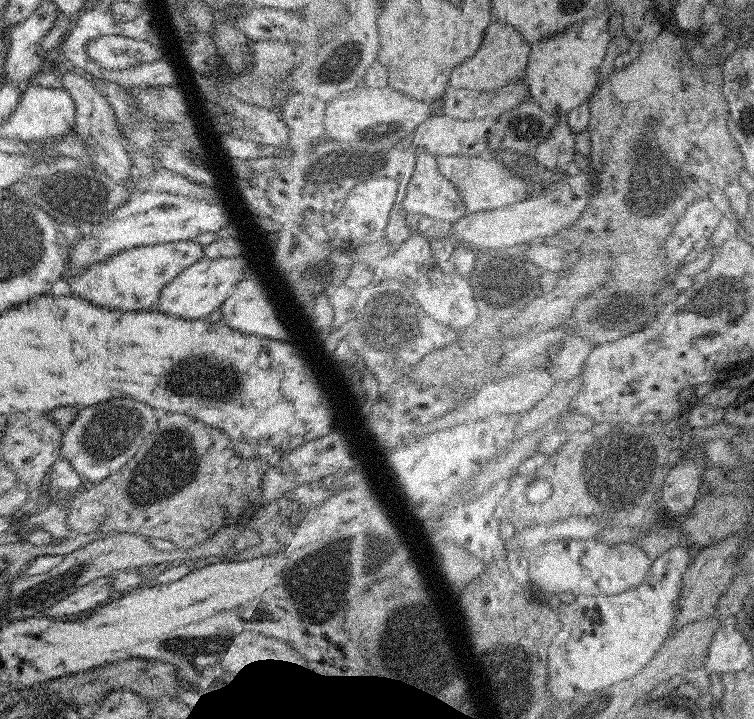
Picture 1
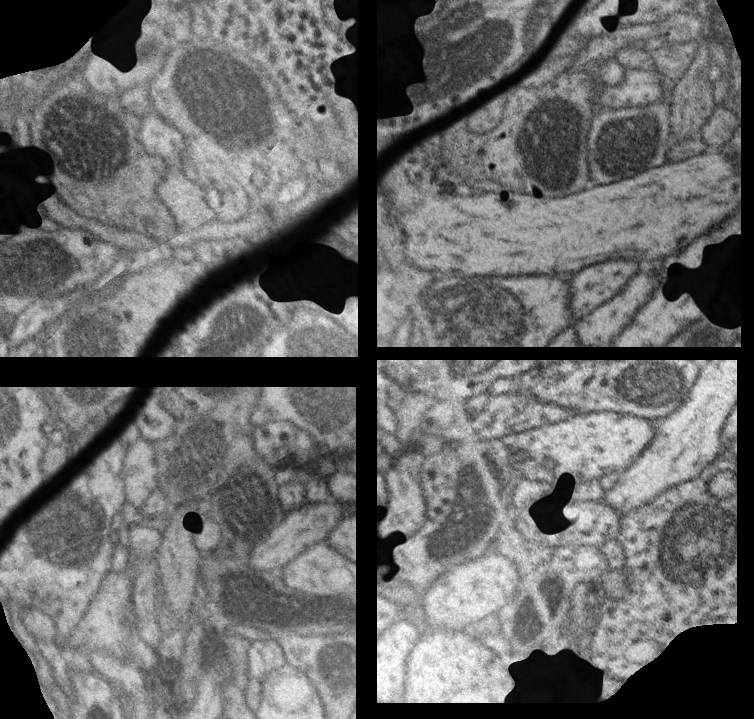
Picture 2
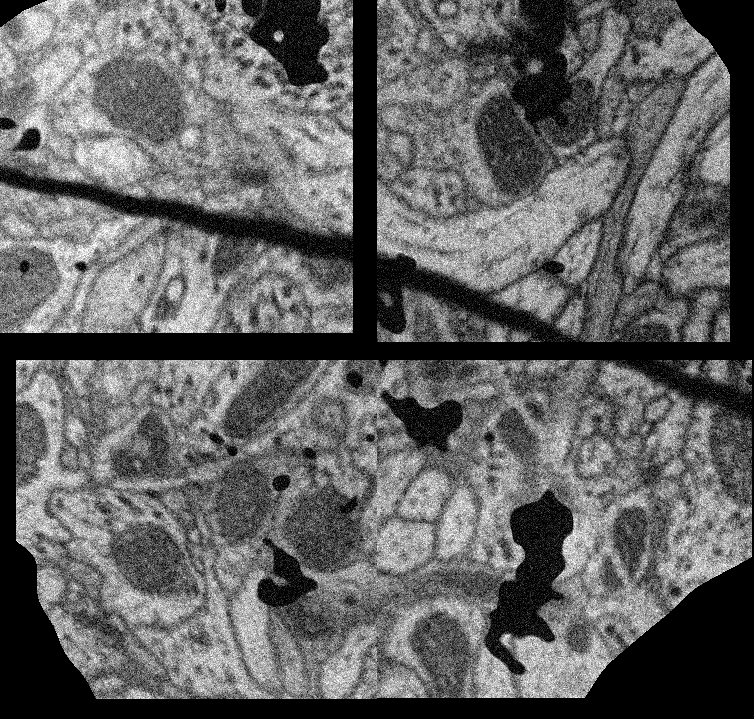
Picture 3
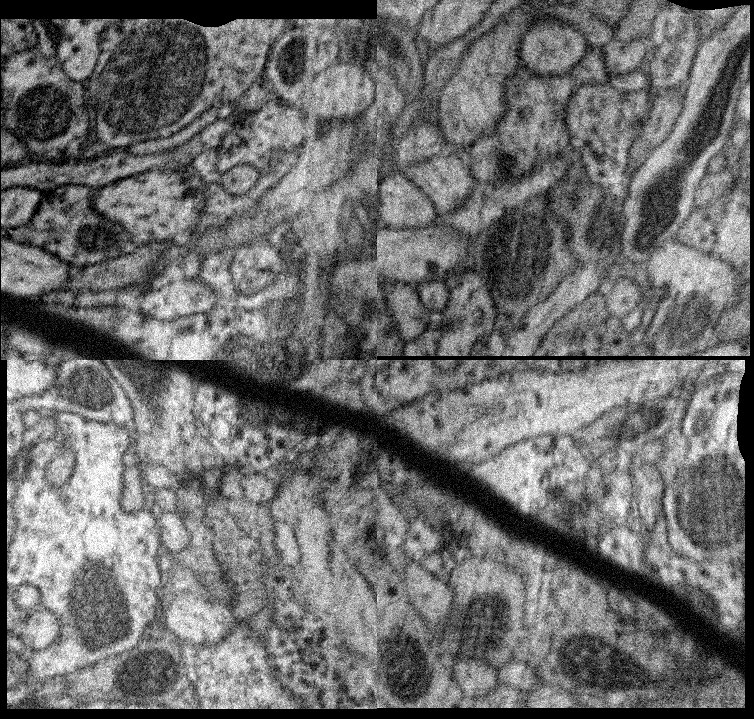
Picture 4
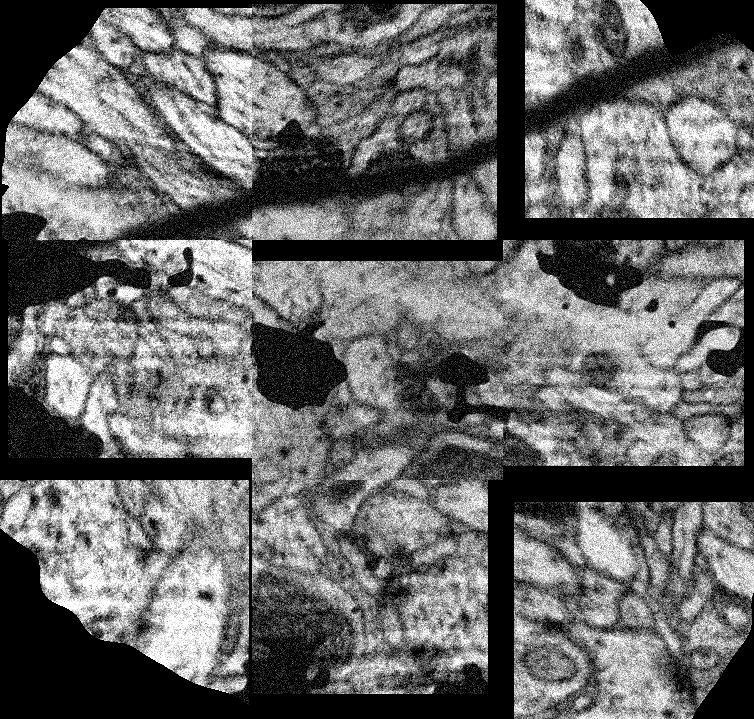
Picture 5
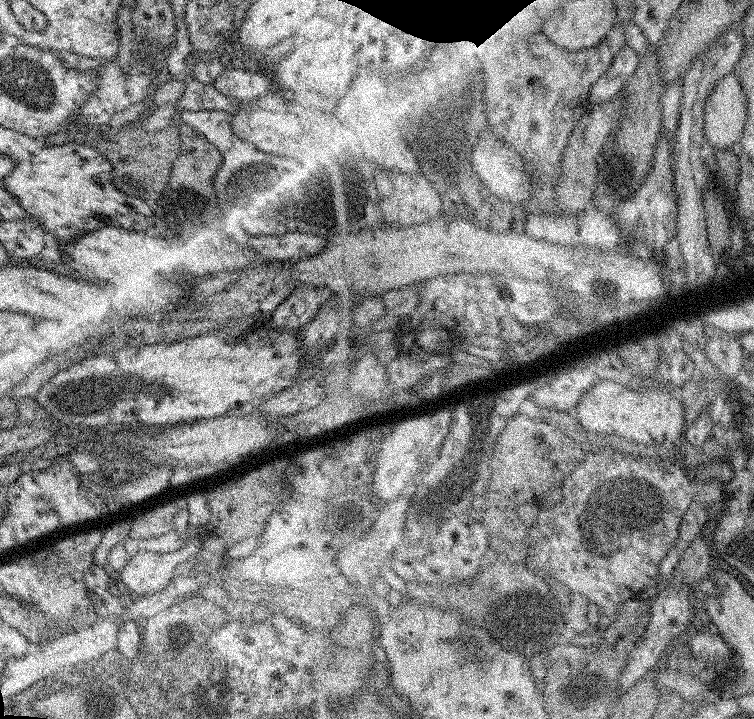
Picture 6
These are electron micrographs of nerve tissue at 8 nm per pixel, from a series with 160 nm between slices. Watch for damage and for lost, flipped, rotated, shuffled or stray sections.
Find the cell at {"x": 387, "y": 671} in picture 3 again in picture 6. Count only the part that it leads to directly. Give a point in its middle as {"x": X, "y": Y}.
{"x": 583, "y": 24}

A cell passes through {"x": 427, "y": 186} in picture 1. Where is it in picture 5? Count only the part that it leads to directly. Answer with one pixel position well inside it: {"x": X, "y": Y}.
{"x": 476, "y": 224}

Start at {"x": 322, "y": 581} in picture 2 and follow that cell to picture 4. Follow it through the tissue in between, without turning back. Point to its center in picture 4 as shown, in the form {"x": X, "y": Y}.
{"x": 448, "y": 181}

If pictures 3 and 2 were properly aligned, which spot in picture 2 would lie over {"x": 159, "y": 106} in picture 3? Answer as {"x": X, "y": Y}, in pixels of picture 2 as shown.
{"x": 232, "y": 110}

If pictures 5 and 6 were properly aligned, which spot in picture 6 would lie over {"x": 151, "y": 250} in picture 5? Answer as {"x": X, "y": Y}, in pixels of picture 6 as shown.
{"x": 157, "y": 467}

